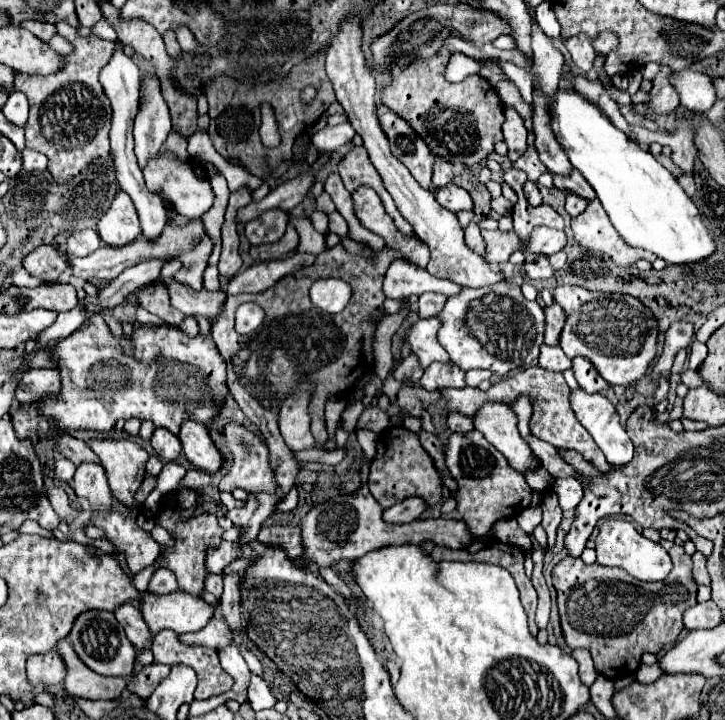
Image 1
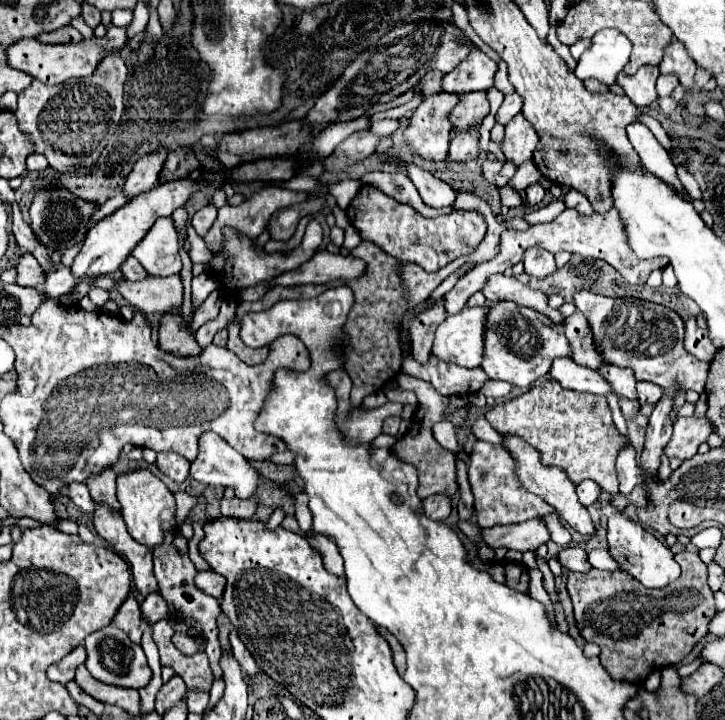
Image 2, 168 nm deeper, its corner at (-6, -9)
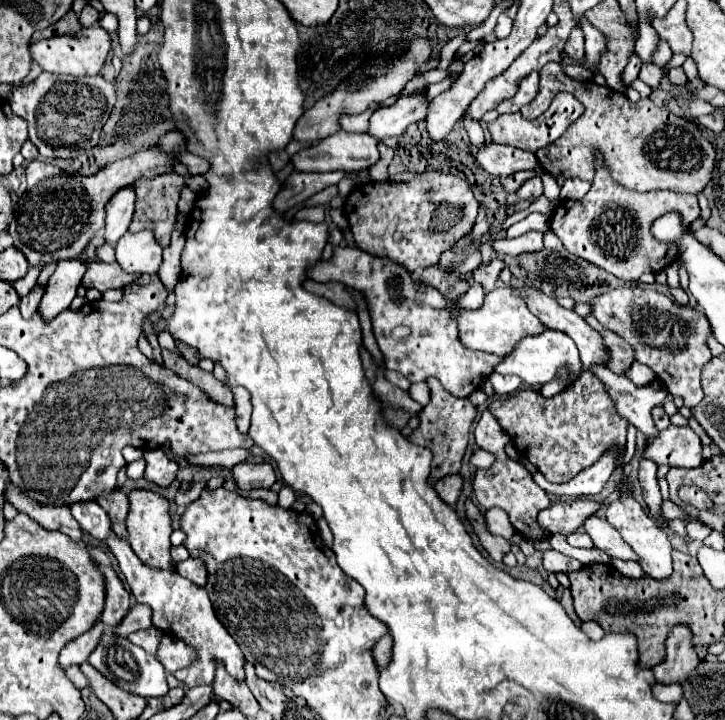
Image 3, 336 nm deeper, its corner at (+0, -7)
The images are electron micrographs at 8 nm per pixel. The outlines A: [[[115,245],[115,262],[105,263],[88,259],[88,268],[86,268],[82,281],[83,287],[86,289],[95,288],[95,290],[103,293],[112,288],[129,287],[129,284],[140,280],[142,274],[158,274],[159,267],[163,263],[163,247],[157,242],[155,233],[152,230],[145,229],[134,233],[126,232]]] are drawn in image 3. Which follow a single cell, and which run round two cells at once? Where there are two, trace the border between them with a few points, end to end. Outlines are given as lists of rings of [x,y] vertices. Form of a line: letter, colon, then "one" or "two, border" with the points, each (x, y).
A: two, border (116, 260), (127, 271), (138, 271), (141, 274)

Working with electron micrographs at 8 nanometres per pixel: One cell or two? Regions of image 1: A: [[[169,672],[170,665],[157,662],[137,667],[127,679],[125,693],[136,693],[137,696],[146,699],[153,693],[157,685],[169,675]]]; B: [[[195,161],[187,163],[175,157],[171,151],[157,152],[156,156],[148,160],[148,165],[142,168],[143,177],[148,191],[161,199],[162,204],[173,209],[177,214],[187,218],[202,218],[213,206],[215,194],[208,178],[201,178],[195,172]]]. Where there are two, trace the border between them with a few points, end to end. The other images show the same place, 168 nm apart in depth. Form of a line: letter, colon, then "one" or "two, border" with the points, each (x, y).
A: one
B: one

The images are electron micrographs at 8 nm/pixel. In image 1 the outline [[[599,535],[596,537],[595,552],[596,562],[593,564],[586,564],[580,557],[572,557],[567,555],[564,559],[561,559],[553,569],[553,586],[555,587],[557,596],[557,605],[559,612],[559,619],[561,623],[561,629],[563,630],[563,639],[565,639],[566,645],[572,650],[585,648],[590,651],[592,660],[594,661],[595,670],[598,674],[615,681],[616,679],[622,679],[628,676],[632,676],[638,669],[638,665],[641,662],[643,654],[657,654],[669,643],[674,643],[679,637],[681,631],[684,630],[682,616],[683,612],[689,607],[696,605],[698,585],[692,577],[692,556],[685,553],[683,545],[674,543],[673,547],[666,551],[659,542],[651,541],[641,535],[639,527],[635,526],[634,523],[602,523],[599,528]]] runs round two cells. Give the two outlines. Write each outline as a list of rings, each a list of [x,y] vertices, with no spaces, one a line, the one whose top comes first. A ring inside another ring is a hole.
[[[602,523],[596,537],[596,563],[605,567],[618,567],[632,577],[644,582],[664,581],[672,568],[670,555],[659,542],[651,541],[641,535],[634,523]]]
[[[674,544],[668,551],[671,571],[659,582],[639,581],[618,567],[586,564],[581,556],[567,555],[555,565],[552,580],[564,642],[572,650],[588,649],[601,676],[613,681],[632,676],[643,654],[659,653],[684,630],[683,612],[698,603],[698,585],[692,577],[692,556]]]

